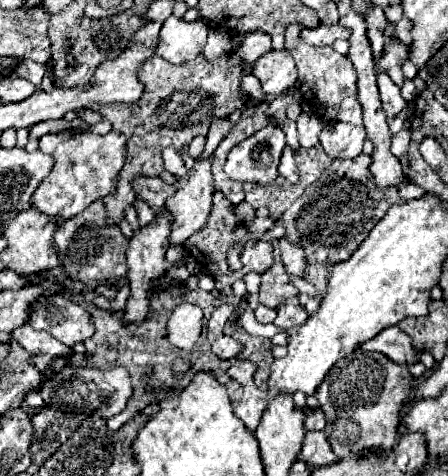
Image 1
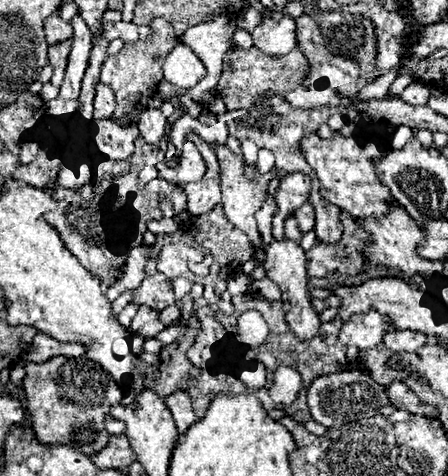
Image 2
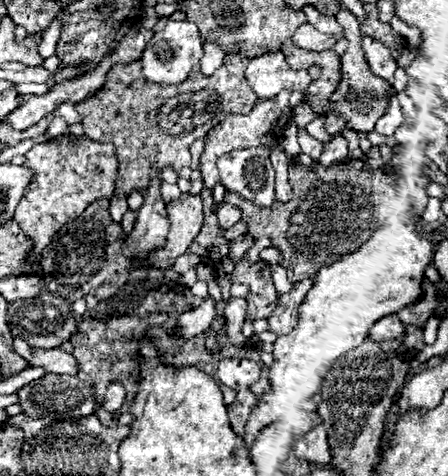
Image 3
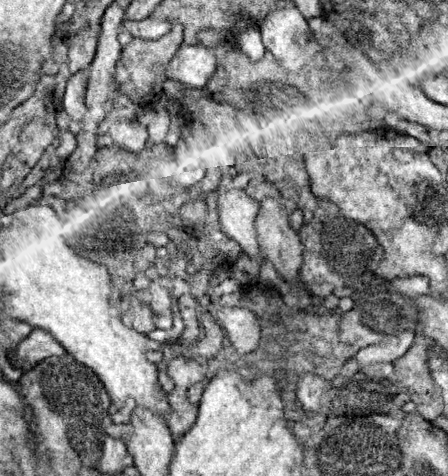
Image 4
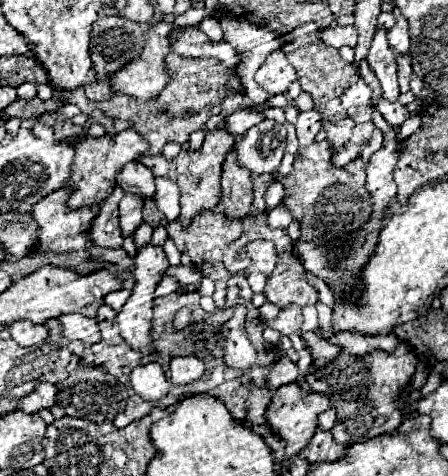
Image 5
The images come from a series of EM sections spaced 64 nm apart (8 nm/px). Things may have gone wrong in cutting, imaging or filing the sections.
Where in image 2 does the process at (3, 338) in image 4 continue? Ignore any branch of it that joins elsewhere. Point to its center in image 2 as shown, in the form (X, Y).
(4, 345)

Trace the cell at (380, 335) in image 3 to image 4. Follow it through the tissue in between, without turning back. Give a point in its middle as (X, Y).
(39, 346)

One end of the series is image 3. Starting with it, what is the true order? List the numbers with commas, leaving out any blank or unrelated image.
3, 4, 1, 2, 5

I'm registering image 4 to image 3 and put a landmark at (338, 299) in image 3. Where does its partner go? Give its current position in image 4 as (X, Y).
(89, 296)

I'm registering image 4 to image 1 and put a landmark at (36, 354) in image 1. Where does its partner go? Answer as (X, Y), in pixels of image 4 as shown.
(392, 359)

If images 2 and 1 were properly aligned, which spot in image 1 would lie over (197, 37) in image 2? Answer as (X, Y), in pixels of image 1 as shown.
(262, 42)

